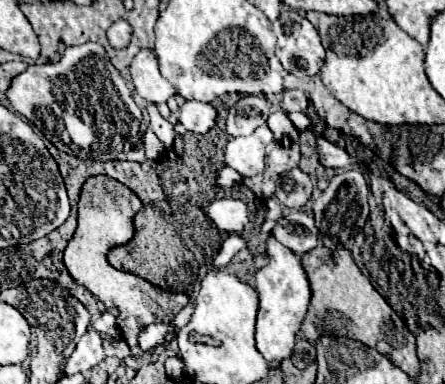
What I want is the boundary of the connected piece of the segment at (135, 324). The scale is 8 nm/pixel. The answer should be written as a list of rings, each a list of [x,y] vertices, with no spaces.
[[[93,176],[83,184],[81,200],[79,200],[79,224],[71,238],[71,242],[65,248],[65,266],[69,274],[83,284],[95,298],[99,298],[107,308],[117,308],[117,324],[121,328],[123,340],[129,344],[132,356],[143,358],[144,353],[137,344],[139,332],[155,322],[171,324],[175,314],[187,306],[189,298],[185,294],[165,292],[147,280],[121,272],[113,268],[107,262],[109,248],[127,244],[133,238],[133,218],[143,208],[139,196],[129,190],[125,184],[119,184],[117,180],[109,176]]]

